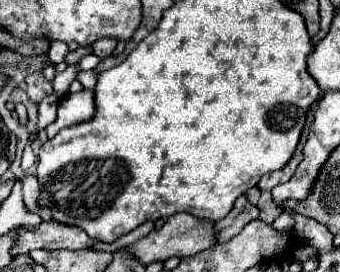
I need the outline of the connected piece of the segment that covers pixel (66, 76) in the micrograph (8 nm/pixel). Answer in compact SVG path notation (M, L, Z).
M71 64L64 71L57 73L53 80L53 92L60 98L65 96L78 72L76 64Z

